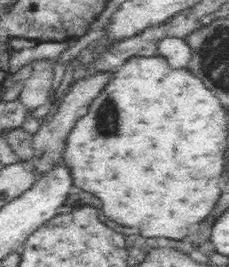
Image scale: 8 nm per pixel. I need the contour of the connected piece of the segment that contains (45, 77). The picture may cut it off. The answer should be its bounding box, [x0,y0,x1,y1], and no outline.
[18,59,53,111]

